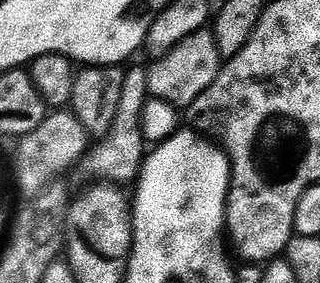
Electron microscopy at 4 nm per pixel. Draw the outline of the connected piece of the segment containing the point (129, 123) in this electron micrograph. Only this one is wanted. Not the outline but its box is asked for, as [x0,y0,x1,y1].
[85,68,149,186]

